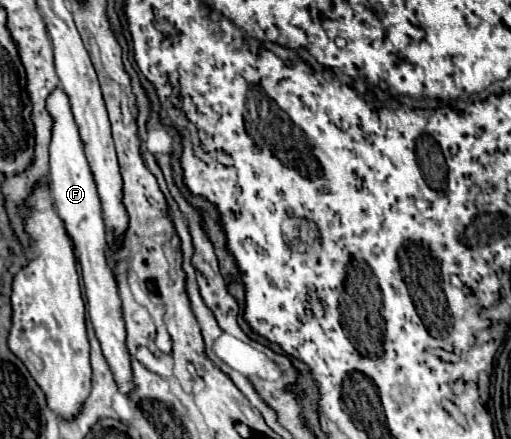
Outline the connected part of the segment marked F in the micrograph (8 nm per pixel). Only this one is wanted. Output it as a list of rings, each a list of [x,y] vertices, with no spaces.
[[[56,86],[46,98],[46,112],[52,118],[52,140],[50,140],[50,180],[54,206],[64,220],[66,232],[78,250],[78,260],[82,264],[82,278],[86,286],[88,314],[96,330],[96,338],[104,350],[110,370],[118,382],[120,392],[132,390],[130,378],[130,356],[124,346],[126,328],[120,314],[120,298],[116,290],[114,276],[106,262],[106,230],[102,220],[100,198],[96,192],[96,182],[92,180],[92,170],[88,168],[88,158],[84,156],[84,140],[80,140],[80,130],[76,120],[72,120],[72,108],[68,104],[68,94]]]

